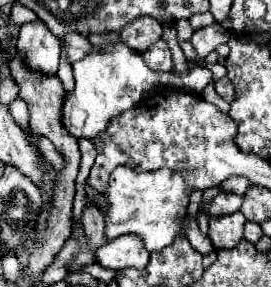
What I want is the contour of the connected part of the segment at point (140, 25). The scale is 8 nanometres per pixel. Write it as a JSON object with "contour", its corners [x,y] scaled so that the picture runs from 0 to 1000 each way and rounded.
{"contour":[[[524,56],[517,70],[494,70],[443,111],[443,139],[487,167],[494,181],[539,181],[568,146],[583,146],[598,125],[598,84],[583,70],[561,70],[554,56]]]}

